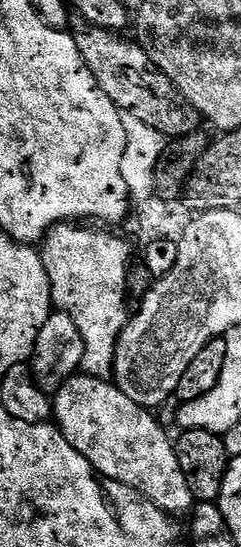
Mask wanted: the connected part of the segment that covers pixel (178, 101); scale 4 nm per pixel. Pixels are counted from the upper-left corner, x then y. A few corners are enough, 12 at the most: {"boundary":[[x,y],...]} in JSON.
{"boundary":[[79,16],[70,30],[102,92],[168,140],[200,113],[139,41]]}

